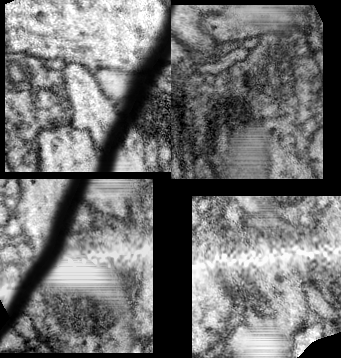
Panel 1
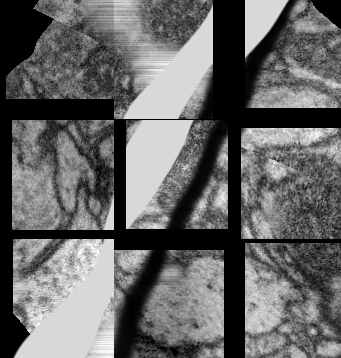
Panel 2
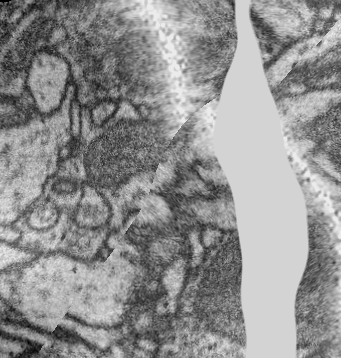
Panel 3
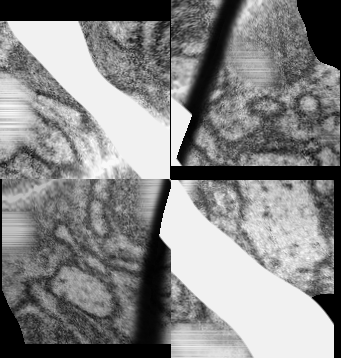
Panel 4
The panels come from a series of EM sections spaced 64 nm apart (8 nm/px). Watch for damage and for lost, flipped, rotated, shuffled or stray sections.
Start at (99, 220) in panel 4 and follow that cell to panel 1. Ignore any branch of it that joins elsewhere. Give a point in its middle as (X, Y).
(170, 80)

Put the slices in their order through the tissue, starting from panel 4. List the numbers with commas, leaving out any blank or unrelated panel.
4, 3, 2, 1

